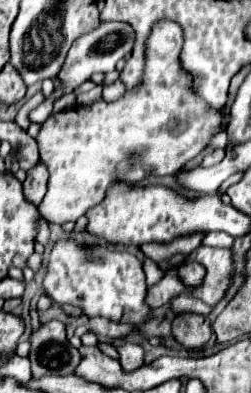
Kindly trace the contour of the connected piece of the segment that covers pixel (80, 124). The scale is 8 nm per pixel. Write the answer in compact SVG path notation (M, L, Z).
M157 21L145 39L145 69L141 85L137 89L125 91L117 101L95 101L87 107L73 107L59 113L53 113L35 137L39 145L39 161L49 169L49 189L41 203L41 215L49 223L63 225L65 221L77 221L91 207L105 199L111 183L123 181L129 185L141 183L147 175L165 177L181 171L191 159L201 155L211 137L231 121L229 113L223 113L223 107L215 109L197 93L193 93L193 77L181 67L179 53L183 47L183 29L175 21Z

